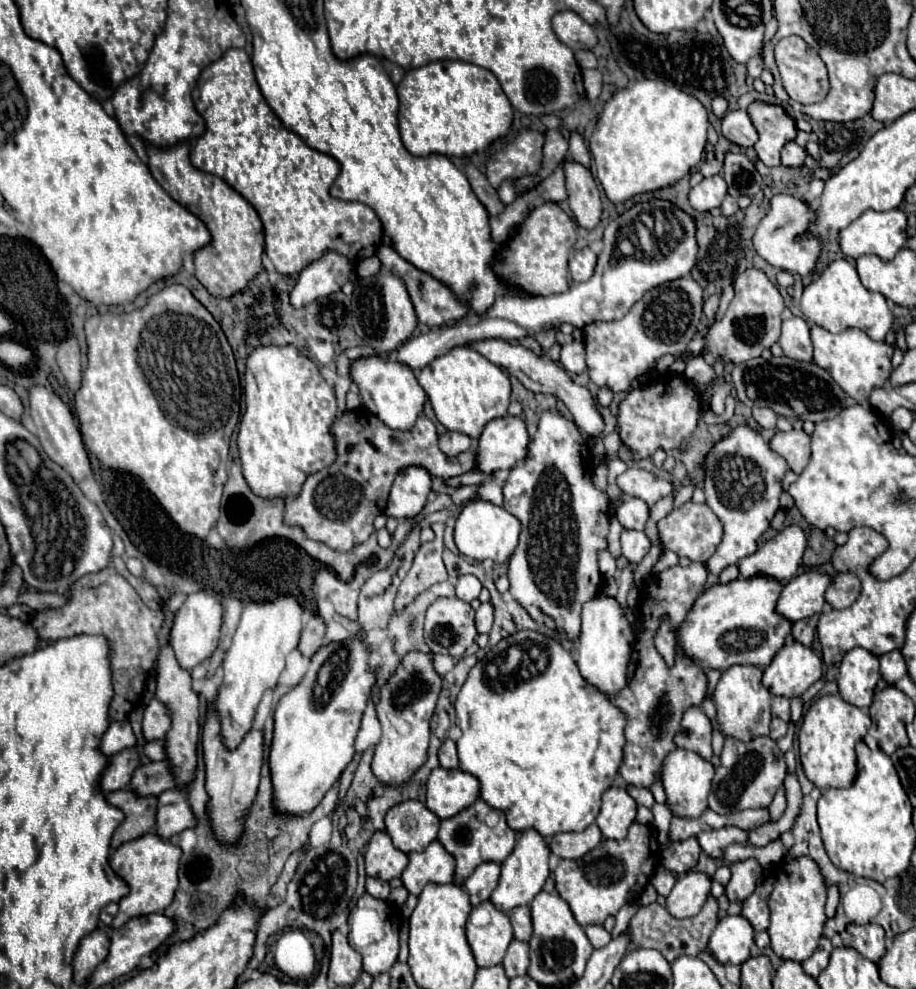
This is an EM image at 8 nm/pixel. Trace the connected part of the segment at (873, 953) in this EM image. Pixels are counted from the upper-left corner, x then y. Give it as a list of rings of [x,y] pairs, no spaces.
[[[850,924],[840,936],[844,946],[856,948],[864,958],[872,962],[878,962],[886,953],[885,931],[878,924]]]

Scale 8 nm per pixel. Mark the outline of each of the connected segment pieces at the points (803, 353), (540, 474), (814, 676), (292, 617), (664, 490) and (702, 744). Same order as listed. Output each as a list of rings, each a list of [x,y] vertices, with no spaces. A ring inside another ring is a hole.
[[[792,316],[790,320],[782,322],[782,336],[778,340],[784,354],[788,358],[800,360],[800,362],[812,362],[812,340],[810,340],[810,328],[804,318]]]
[[[544,412],[540,416],[540,422],[538,422],[538,428],[532,436],[532,442],[528,446],[528,454],[524,458],[524,464],[520,466],[514,466],[510,470],[510,476],[508,476],[508,482],[504,486],[504,508],[514,514],[520,524],[522,524],[522,532],[520,532],[520,542],[508,562],[508,578],[510,578],[510,594],[526,608],[526,612],[536,620],[536,622],[542,622],[550,628],[558,628],[558,630],[564,630],[568,634],[570,640],[578,638],[580,636],[580,610],[582,610],[582,604],[586,600],[590,600],[592,596],[596,596],[600,590],[602,590],[602,584],[604,580],[600,578],[600,572],[598,572],[598,564],[596,564],[596,552],[606,548],[606,534],[608,534],[608,518],[610,518],[610,512],[608,512],[608,496],[606,492],[600,492],[592,486],[592,474],[590,474],[590,466],[588,466],[588,444],[586,440],[582,438],[580,430],[576,428],[576,424],[572,420],[566,420],[562,414],[552,414],[552,412]]]
[[[788,642],[764,668],[762,684],[774,696],[802,696],[822,678],[822,660],[804,644]]]
[[[280,596],[274,602],[248,602],[240,624],[232,636],[232,644],[224,656],[224,680],[216,696],[216,712],[222,724],[222,742],[234,750],[250,732],[258,704],[266,690],[274,690],[284,670],[286,656],[298,646],[302,628],[302,608],[294,596]]]
[[[628,468],[628,472],[624,472],[616,478],[616,484],[622,492],[642,498],[650,506],[654,502],[658,502],[660,498],[670,496],[674,492],[674,486],[668,480],[662,482],[660,478],[652,476],[646,470],[640,470],[640,468]],[[640,472],[642,472],[642,476],[640,476]]]
[[[700,708],[686,710],[674,742],[678,748],[694,750],[706,760],[712,758],[712,724]]]

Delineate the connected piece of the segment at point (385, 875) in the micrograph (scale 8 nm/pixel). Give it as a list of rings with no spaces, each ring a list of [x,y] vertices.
[[[374,832],[364,858],[366,874],[384,882],[400,876],[408,864],[408,856],[392,844],[388,832]]]

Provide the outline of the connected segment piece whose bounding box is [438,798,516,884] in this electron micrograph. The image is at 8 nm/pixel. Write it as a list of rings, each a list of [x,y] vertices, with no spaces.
[[[478,798],[472,806],[468,806],[466,810],[458,812],[452,818],[442,820],[442,824],[440,824],[438,842],[456,858],[456,880],[458,880],[458,884],[462,884],[472,874],[472,870],[482,862],[498,862],[498,864],[504,862],[516,846],[516,832],[506,824],[504,816],[500,816],[500,822],[496,826],[488,826],[484,822],[484,818],[490,810],[492,808],[482,798]]]

